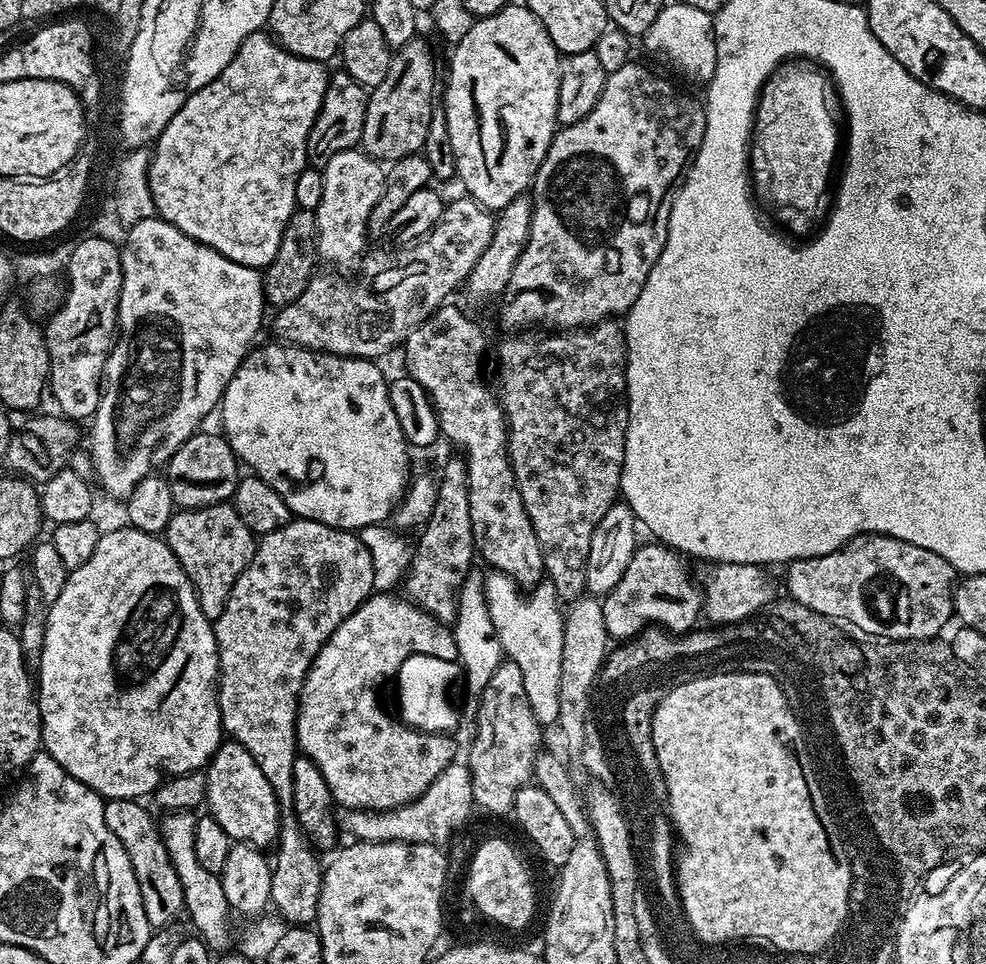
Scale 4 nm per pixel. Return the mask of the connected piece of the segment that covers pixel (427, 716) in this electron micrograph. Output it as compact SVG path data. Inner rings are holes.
M411 655L406 658L394 681L401 721L423 732L453 733L458 724L458 714L452 702L452 688L462 679L463 668L459 661L436 658L434 655Z

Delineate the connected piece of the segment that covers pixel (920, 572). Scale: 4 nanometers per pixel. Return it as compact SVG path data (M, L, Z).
M868 532L864 536L848 540L830 554L793 560L787 567L791 571L790 593L799 596L804 604L819 608L821 613L846 616L868 632L888 633L888 636L923 636L930 639L939 637L945 631L943 628L947 626L948 619L951 621L954 616L952 593L958 580L956 568L950 566L946 558L898 538Z

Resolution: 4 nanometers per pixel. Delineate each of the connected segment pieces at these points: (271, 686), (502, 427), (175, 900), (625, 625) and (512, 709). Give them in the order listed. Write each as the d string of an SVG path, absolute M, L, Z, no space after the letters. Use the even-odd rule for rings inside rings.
M294 518L286 526L259 537L256 553L250 558L246 570L242 570L238 582L234 582L222 614L214 621L216 649L218 649L218 658L220 659L220 682L218 685L220 689L220 721L225 733L231 739L238 741L248 751L250 758L254 758L254 762L258 762L258 770L262 770L262 774L266 777L266 782L270 782L270 790L274 790L274 798L278 802L278 810L280 811L280 834L278 843L274 848L276 860L274 856L274 863L272 864L272 881L270 882L271 907L273 909L276 908L277 914L283 916L284 919L288 920L286 922L292 926L308 926L315 921L316 911L318 910L318 898L322 890L322 878L324 877L322 860L320 864L319 858L316 857L318 855L317 849L312 841L308 839L308 835L300 828L300 819L296 817L296 811L294 810L294 762L298 755L296 746L296 715L300 705L300 691L304 686L304 679L314 662L314 658L318 654L318 650L322 650L322 646L328 641L330 634L334 634L334 630L338 630L338 626L342 626L342 622L346 618L350 618L350 614L354 614L354 610L358 610L358 606L362 606L362 602L366 602L368 597L373 595L373 592L374 562L370 562L370 550L366 550L366 546L360 541L359 535L355 531L326 526L322 522L314 522L313 520Z
M452 302L445 303L443 306L436 309L428 319L414 329L408 339L404 341L402 345L402 351L404 351L404 360L408 363L406 368L407 375L413 376L418 382L418 386L422 386L422 390L426 390L426 394L434 398L436 406L436 416L440 420L440 431L443 439L446 441L453 440L456 444L461 444L464 447L462 451L463 459L468 462L468 493L470 494L470 526L472 527L472 533L474 534L474 542L476 543L476 550L479 559L485 560L489 565L489 569L506 574L515 584L519 584L521 589L531 590L536 587L545 579L546 573L544 570L544 559L542 558L542 549L538 538L534 534L534 526L530 522L530 518L526 514L526 506L522 502L522 494L518 494L518 486L516 485L516 479L514 478L514 470L512 464L508 460L508 422L504 418L504 410L500 407L500 401L497 393L488 389L488 384L484 381L484 376L480 373L480 363L484 360L484 332L463 312L460 308L455 308Z
M105 799L104 813L106 814L106 826L114 834L114 838L122 842L122 850L126 850L130 858L130 866L134 866L134 878L138 878L138 890L142 894L142 910L146 910L146 918L152 924L153 929L157 929L171 925L175 921L172 919L184 912L184 895L182 894L182 882L178 882L178 870L174 870L174 862L170 860L170 854L164 845L157 817L152 817L142 805L140 800Z
M651 542L651 543L652 544L641 543L639 545L639 547L637 547L636 553L634 554L634 558L630 558L630 566L626 566L626 574L622 574L622 580L620 582L618 582L618 586L614 586L614 590L610 590L608 592L608 595L603 597L602 603L604 605L604 617L606 618L606 630L608 631L609 637L611 637L611 639L613 641L618 640L616 642L626 642L626 641L622 641L622 640L628 640L628 639L629 639L628 641L631 641L633 638L636 638L636 637L631 638L631 636L638 635L639 632L642 631L643 628L647 626L647 624L661 624L662 627L669 628L670 631L676 632L675 634L683 634L685 632L693 631L693 629L695 629L697 627L696 619L698 619L698 618L701 619L701 616L702 616L702 588L701 588L701 585L699 583L697 583L697 581L695 584L695 582L692 581L691 578L688 577L687 574L683 572L685 557L683 555L681 555L681 553L677 552L676 549L668 547L668 545L663 542Z
M503 659L486 682L486 690L478 698L480 709L476 712L476 737L468 748L466 763L472 775L472 799L488 812L500 816L503 812L513 811L516 795L520 788L525 787L533 779L532 771L536 756L542 751L540 732L542 725L534 718L534 710L530 710L530 698L526 698L526 686L522 686L522 670L510 659Z

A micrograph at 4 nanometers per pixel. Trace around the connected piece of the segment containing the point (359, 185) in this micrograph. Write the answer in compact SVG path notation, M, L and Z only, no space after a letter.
M359 147L347 148L338 154L334 154L329 160L323 161L322 171L322 202L316 207L316 254L321 261L328 264L352 264L365 255L370 243L368 223L370 222L370 210L382 198L384 189L385 165L374 159Z

